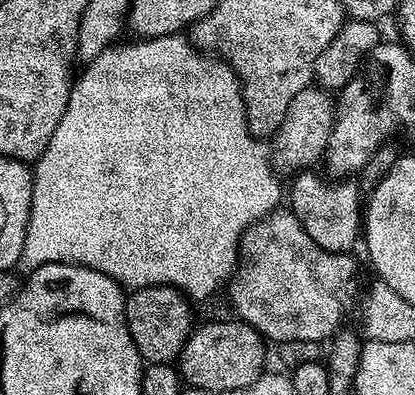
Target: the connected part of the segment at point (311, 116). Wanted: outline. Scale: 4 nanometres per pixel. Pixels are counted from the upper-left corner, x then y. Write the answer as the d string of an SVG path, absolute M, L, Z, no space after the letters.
M310 86L295 94L291 106L287 106L287 114L271 140L273 169L282 177L292 178L299 172L312 169L316 165L313 163L320 161L329 149L333 123L337 117L334 97L329 96L332 95L326 89Z

